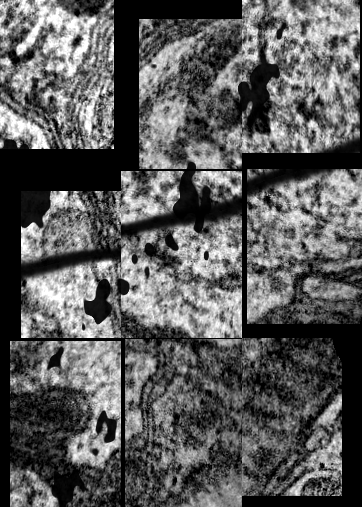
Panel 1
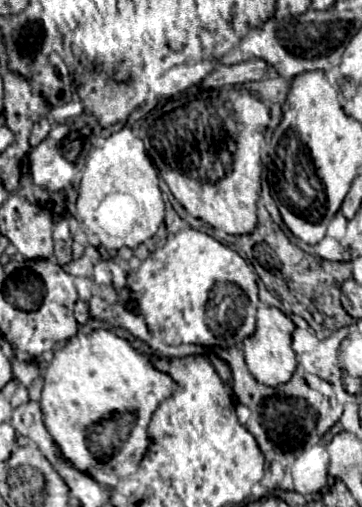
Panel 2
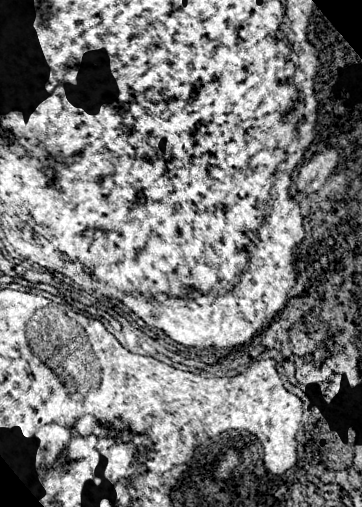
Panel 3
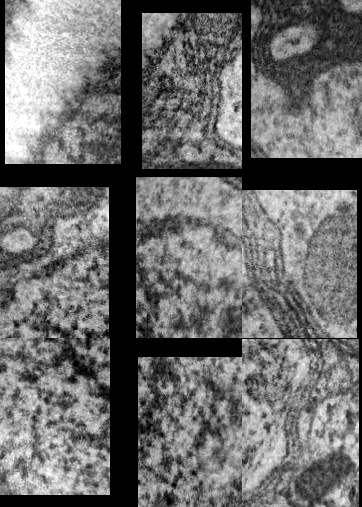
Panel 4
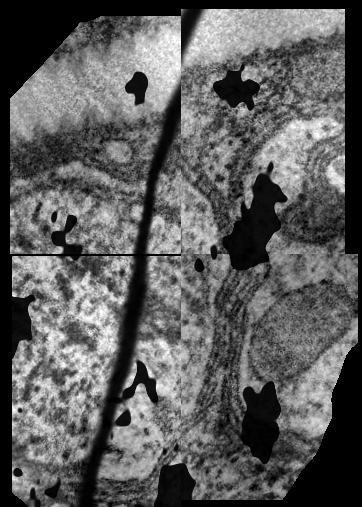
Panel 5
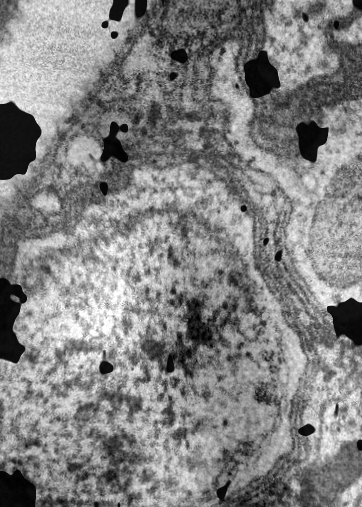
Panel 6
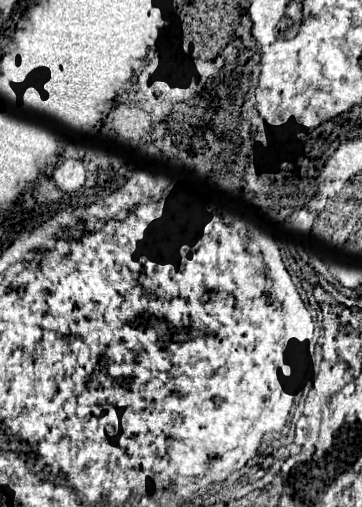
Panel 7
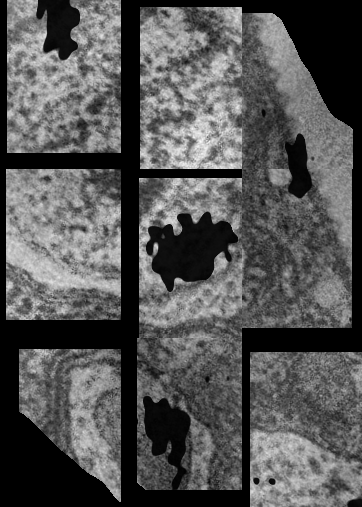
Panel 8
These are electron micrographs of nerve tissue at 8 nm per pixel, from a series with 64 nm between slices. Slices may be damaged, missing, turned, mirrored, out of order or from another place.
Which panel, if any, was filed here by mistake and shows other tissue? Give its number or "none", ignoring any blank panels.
2

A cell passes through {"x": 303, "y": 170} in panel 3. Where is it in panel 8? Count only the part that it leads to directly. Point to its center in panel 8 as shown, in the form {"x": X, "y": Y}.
{"x": 279, "y": 169}

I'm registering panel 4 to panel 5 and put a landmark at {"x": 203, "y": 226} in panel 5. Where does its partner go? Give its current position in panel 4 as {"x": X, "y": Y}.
{"x": 220, "y": 199}

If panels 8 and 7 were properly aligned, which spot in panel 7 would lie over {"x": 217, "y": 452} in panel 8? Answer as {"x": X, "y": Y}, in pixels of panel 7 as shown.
{"x": 346, "y": 144}

